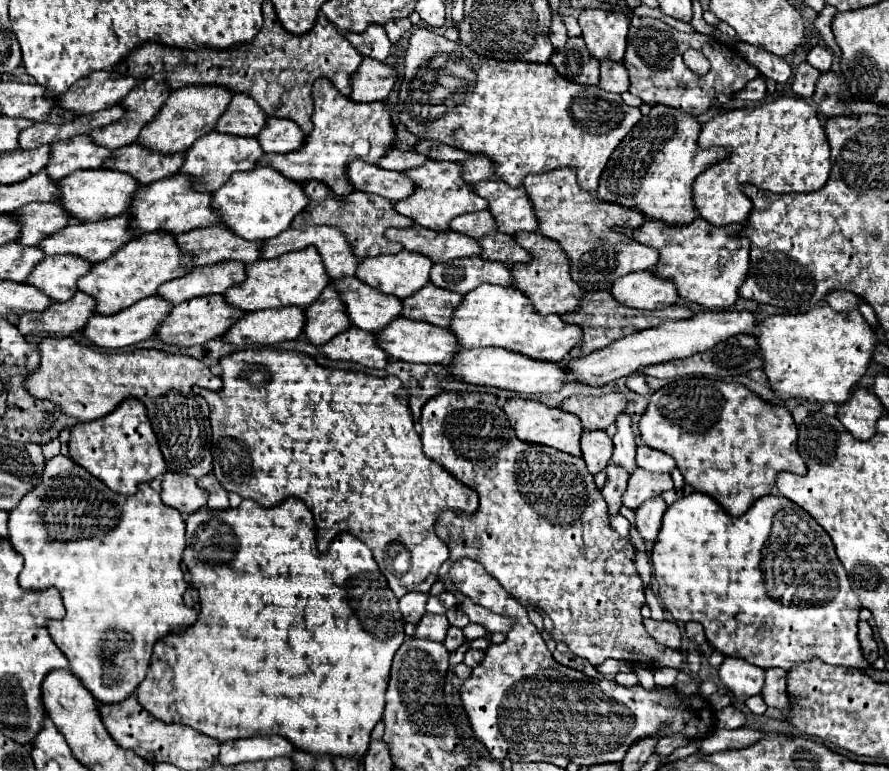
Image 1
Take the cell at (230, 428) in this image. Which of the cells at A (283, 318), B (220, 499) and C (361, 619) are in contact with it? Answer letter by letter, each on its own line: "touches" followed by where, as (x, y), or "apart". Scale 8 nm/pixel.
A: touches (259, 346)
B: touches (222, 486)
C: touches (332, 538)

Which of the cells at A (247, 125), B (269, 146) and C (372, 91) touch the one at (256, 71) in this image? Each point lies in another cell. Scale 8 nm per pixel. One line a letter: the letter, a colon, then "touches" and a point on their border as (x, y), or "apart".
A: touches (255, 100)
B: touches (291, 120)
C: touches (353, 75)

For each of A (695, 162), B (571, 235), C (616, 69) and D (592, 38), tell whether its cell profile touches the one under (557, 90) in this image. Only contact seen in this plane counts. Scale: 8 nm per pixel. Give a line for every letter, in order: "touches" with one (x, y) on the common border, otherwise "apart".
A: touches (613, 151)
B: touches (558, 168)
C: touches (607, 90)
D: apart

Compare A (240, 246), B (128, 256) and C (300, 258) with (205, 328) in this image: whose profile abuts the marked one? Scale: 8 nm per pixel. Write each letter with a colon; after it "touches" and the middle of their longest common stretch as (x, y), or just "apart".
A: apart
B: apart
C: touches (233, 304)

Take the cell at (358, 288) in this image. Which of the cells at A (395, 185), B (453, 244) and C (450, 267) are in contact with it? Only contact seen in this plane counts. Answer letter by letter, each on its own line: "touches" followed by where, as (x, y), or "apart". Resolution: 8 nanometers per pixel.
A: apart
B: apart
C: apart

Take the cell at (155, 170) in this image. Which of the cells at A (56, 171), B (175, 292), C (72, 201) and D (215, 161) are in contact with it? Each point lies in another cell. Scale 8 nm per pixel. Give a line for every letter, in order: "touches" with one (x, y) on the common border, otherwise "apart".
A: touches (107, 159)
B: apart
C: touches (124, 172)
D: touches (182, 162)

